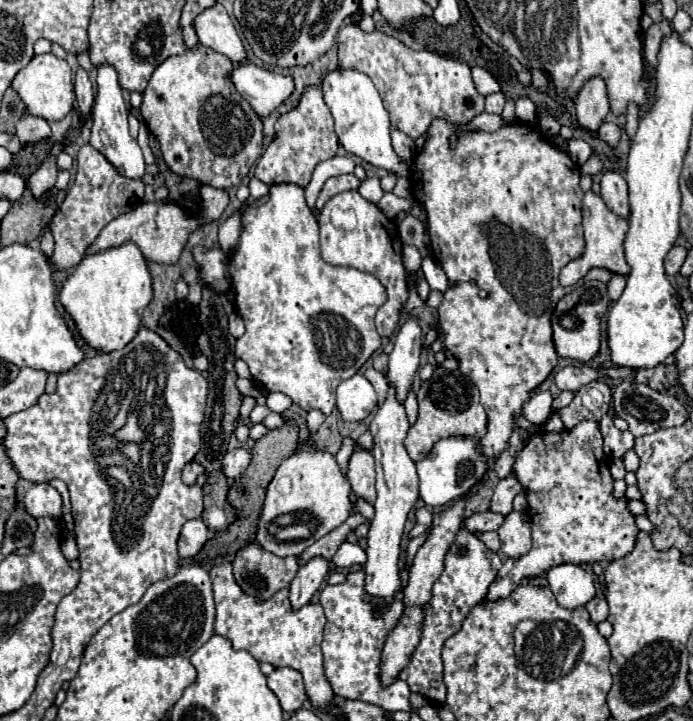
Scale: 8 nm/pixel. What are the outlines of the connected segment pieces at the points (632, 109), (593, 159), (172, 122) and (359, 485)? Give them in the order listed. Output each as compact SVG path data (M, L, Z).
M630 102L626 108L626 132L630 138L634 136L636 128L638 128L638 106L634 102Z
M592 154L590 158L588 158L588 162L580 168L582 170L582 174L590 174L590 176L596 176L596 174L600 174L602 172L602 162L600 162L600 158L596 156L596 154Z
M198 42L188 52L180 56L170 56L156 68L152 80L148 82L148 88L144 90L144 102L140 106L146 126L160 142L164 162L174 174L182 178L194 178L202 184L212 184L216 188L226 188L226 190L242 184L250 168L262 156L264 148L262 120L232 84L230 78L232 70L234 64L226 56Z
M358 450L350 456L348 464L348 480L352 484L352 490L366 498L368 502L374 502L374 482L376 482L376 472L374 472L374 460L368 450Z

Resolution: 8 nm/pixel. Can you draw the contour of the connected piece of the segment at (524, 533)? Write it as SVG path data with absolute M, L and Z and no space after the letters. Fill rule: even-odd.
M512 510L504 516L504 524L498 528L502 552L510 558L520 558L532 548L530 538L530 518L524 512Z

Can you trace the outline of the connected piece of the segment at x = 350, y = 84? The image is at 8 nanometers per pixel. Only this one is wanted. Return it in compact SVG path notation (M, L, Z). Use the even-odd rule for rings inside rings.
M330 70L322 76L322 92L324 102L330 108L334 122L336 122L336 134L340 144L346 148L346 152L362 158L368 164L380 166L394 174L410 174L412 160L400 162L392 144L390 144L390 120L388 112L382 106L382 98L372 84L372 80L358 72L358 70Z

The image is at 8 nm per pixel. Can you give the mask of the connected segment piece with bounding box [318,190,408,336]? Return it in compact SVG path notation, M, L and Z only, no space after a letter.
M356 190L336 194L326 202L318 214L320 224L320 252L322 258L332 266L352 266L360 272L374 272L380 284L386 288L386 318L380 318L380 336L390 336L392 328L398 324L400 308L408 300L406 270L402 266L402 242L394 220L384 216L384 212L364 200Z

